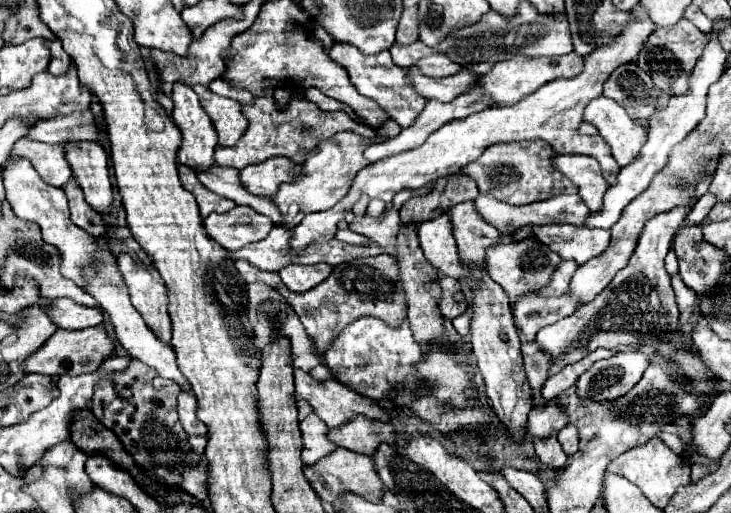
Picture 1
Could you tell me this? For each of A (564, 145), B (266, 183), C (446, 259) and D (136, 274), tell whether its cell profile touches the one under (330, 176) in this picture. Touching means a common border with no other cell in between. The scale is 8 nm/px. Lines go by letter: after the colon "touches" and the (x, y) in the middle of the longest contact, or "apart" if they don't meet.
A: touches (335, 203)
B: touches (287, 181)
C: apart
D: apart

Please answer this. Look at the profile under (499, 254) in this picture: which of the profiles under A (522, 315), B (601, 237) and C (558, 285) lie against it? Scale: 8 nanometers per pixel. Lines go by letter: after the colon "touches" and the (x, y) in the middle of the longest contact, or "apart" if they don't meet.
A: touches (521, 296)
B: touches (548, 247)
C: touches (549, 278)

